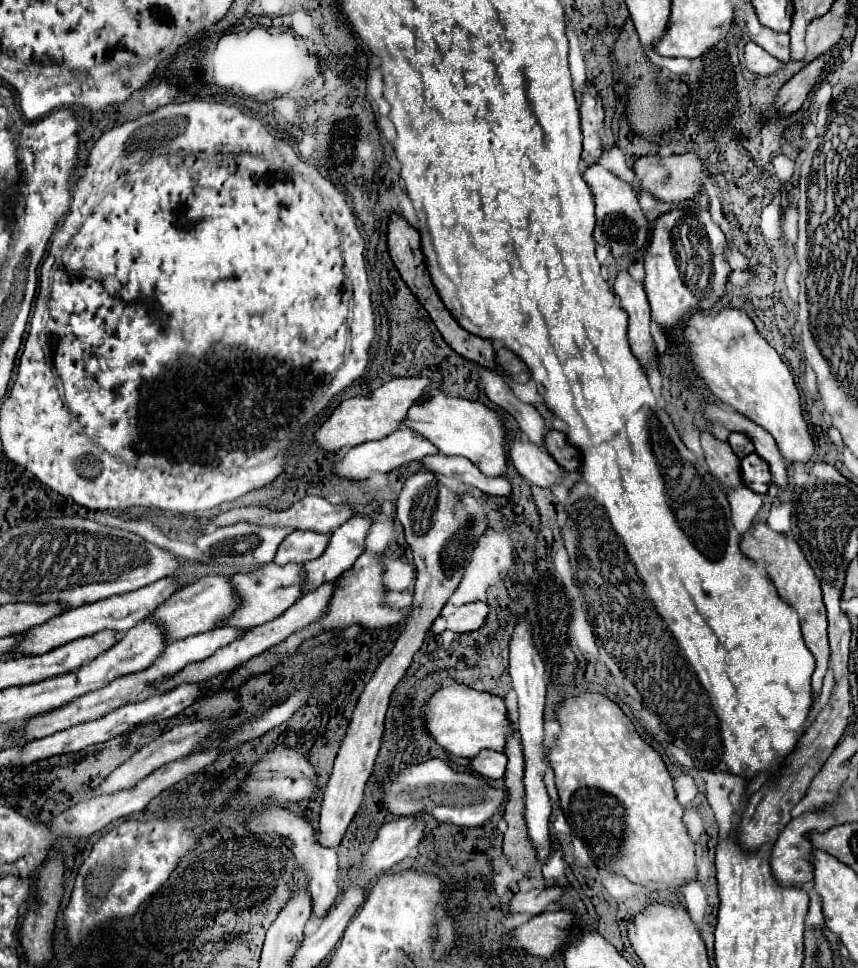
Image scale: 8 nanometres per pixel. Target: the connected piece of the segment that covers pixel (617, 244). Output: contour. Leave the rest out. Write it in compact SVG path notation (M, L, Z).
M599 163L591 165L583 173L587 185L593 193L595 203L595 241L599 245L607 245L615 257L623 255L635 255L637 251L643 251L649 243L649 223L639 207L639 193L619 177L615 177L611 171L603 169Z

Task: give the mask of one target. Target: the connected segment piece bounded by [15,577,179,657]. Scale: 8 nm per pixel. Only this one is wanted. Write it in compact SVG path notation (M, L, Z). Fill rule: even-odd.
M159 579L143 589L137 589L133 593L125 593L119 597L107 597L77 609L69 609L63 615L57 615L55 619L49 619L47 623L41 623L39 627L33 627L31 631L21 633L23 635L23 643L19 643L19 647L15 647L15 657L23 657L23 655L43 655L55 647L61 647L63 643L93 635L97 631L103 629L111 629L111 631L129 631L131 627L135 627L139 621L143 621L159 603L163 603L169 595L173 595L179 589L177 579Z

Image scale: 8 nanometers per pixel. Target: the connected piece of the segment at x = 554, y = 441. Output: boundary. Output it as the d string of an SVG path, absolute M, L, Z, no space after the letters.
M551 431L545 439L545 449L549 451L549 455L553 455L555 461L559 461L559 465L565 471L579 471L581 469L581 453L575 445L571 445L567 441L565 433Z

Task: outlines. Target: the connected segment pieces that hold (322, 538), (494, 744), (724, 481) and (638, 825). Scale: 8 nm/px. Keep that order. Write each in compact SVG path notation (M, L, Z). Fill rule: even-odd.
M293 531L289 533L275 553L275 563L305 563L317 559L329 543L329 535L315 531Z
M451 685L451 687L439 689L431 697L431 701L425 705L425 713L427 713L425 719L427 719L429 731L443 749L447 749L457 757L473 759L471 761L473 771L477 771L487 779L501 779L505 775L507 757L503 751L505 751L507 735L511 731L511 721L509 721L509 713L503 697L497 697L491 693L479 693L467 685Z
M711 433L701 435L701 445L705 451L705 461L709 465L711 475L715 475L725 491L733 491L735 487L743 485L741 481L741 463L739 457L731 451L729 443L715 439Z
M583 693L579 697L573 697L569 701L565 701L563 705L559 705L557 709L557 719L561 723L561 735L557 739L557 745L551 749L549 753L549 763L555 771L555 785L559 789L559 797L561 797L561 809L569 821L569 825L573 827L573 833L587 845L595 865L599 869L607 869L607 871L613 871L617 875L623 875L627 877L631 883L637 883L637 885L661 885L665 889L677 889L685 883L689 883L691 879L695 879L697 871L695 871L695 845L693 845L693 839L689 837L687 833L687 827L683 823L683 807L679 805L677 797L675 797L675 789L673 789L673 781L671 781L671 775L661 759L661 755L641 739L641 735L635 731L633 723L629 721L629 717L613 703L609 701L607 697L599 695L599 693ZM637 847L643 847L643 855L637 853Z

